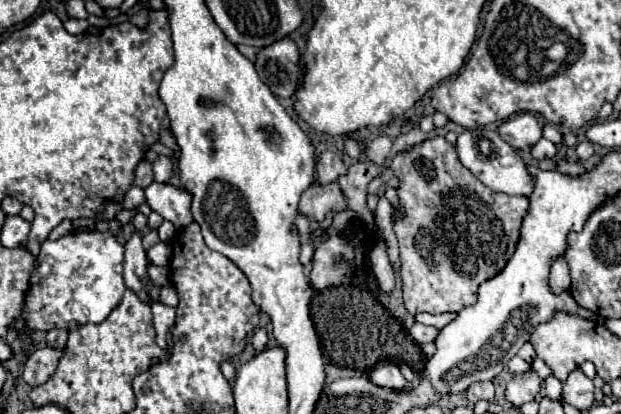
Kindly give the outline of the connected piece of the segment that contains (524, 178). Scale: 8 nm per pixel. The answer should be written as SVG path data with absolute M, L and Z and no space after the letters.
M466 130L458 136L458 142L456 142L456 148L460 148L460 162L470 168L470 172L482 180L488 188L492 188L494 192L504 192L504 194L512 194L512 196L530 196L532 188L534 188L534 178L528 174L526 170L526 164L522 160L522 156L510 148L500 136L498 132L488 132L488 130L480 130L480 138L488 138L490 144L492 144L492 152L490 156L484 156L482 150L480 150L480 156L478 156L478 140L474 136L474 132Z

